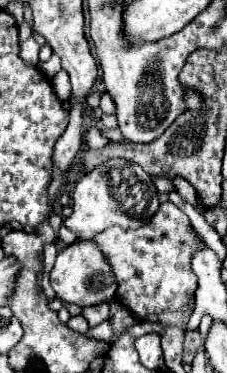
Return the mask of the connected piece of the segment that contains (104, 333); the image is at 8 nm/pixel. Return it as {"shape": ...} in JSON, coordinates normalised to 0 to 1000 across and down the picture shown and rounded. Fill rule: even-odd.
{"shape":[[[463,861],[463,866],[445,866],[436,877],[392,882],[374,898],[383,898],[392,909],[419,909],[419,914],[471,914],[471,909],[498,898],[498,882],[489,882],[480,861]]]}

